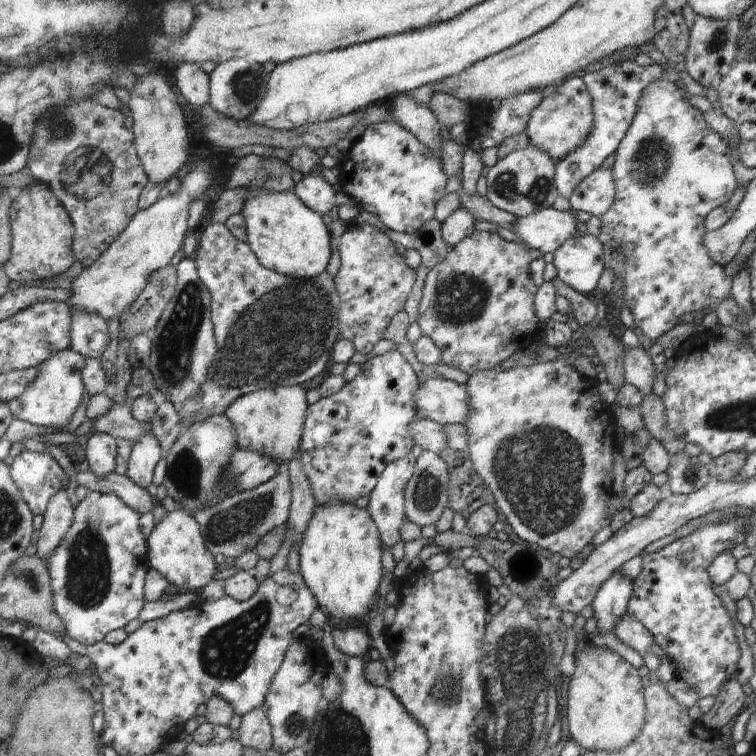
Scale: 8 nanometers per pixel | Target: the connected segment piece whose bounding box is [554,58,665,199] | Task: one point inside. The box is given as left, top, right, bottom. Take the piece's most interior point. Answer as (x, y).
(615, 90)

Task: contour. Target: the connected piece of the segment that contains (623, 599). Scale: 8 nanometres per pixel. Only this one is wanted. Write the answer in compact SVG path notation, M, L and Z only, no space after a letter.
M616 570L606 580L592 602L596 626L602 632L613 632L614 626L620 622L620 618L627 613L628 602L634 592L633 575Z

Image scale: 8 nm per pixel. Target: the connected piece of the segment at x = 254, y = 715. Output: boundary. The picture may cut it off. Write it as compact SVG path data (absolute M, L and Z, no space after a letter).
M254 708L242 716L238 741L243 747L267 752L272 749L271 725L262 708Z

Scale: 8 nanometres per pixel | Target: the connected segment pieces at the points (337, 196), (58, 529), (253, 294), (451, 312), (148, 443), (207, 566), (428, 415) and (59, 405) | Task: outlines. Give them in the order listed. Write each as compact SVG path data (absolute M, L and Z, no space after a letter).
M310 172L304 174L300 182L294 184L293 193L304 202L310 210L314 210L320 216L328 214L334 206L354 206L360 210L360 204L354 202L343 191L336 193L331 184L324 180L321 174Z
M67 490L56 492L48 502L44 516L44 524L38 534L36 556L48 563L48 556L52 556L52 550L60 546L64 534L68 532L73 522L75 507L68 499Z
M210 222L208 224L204 232L202 232L202 236L200 236L200 242L198 242L198 247L195 252L198 277L202 280L202 283L206 286L211 295L211 320L214 326L216 356L214 356L214 362L208 366L208 380L202 384L200 392L198 392L194 398L188 398L184 404L176 408L181 418L183 430L187 429L193 422L198 422L214 415L224 415L226 410L238 398L255 392L257 389L276 386L301 386L304 382L312 380L315 376L322 374L322 372L326 370L326 366L332 357L332 350L334 350L338 339L341 338L340 322L338 322L338 318L336 318L338 310L340 310L340 294L338 294L338 290L336 289L335 277L328 274L326 270L324 270L322 274L318 274L315 278L310 278L308 281L304 282L299 282L296 278L283 276L282 274L278 274L278 272L274 272L274 270L268 270L268 268L264 268L264 266L258 262L247 242L238 240L238 238L228 230L226 224L219 222Z
M474 230L472 234L466 236L466 238L458 242L456 246L452 247L448 254L446 254L446 258L444 258L442 262L438 262L436 267L428 272L424 282L420 304L418 304L418 316L416 316L414 320L420 326L422 335L430 338L438 350L440 350L441 363L462 370L462 372L466 372L466 374L472 376L476 374L476 372L482 370L494 369L494 366L498 366L500 363L504 362L504 360L510 359L516 352L526 350L526 348L530 347L536 339L539 338L540 333L536 330L536 328L538 328L539 319L538 316L536 316L534 307L537 286L532 280L530 264L532 261L542 258L542 255L542 251L531 248L526 244L508 242L508 240L504 240L504 238L501 238L496 233Z
M144 434L131 443L132 451L125 476L140 488L146 489L152 484L155 466L162 457L161 446L152 434Z
M183 508L168 510L147 539L148 566L158 570L170 584L175 584L180 592L200 593L206 584L213 580L214 573L219 568L214 556L207 550L207 545L208 540L203 537L192 514Z
M442 377L426 378L414 392L414 406L419 417L440 425L464 425L468 420L468 394L465 384Z
M71 348L52 354L46 362L38 366L38 378L28 384L24 394L7 402L13 419L24 420L36 426L66 426L84 396L82 370L86 366L84 356Z

